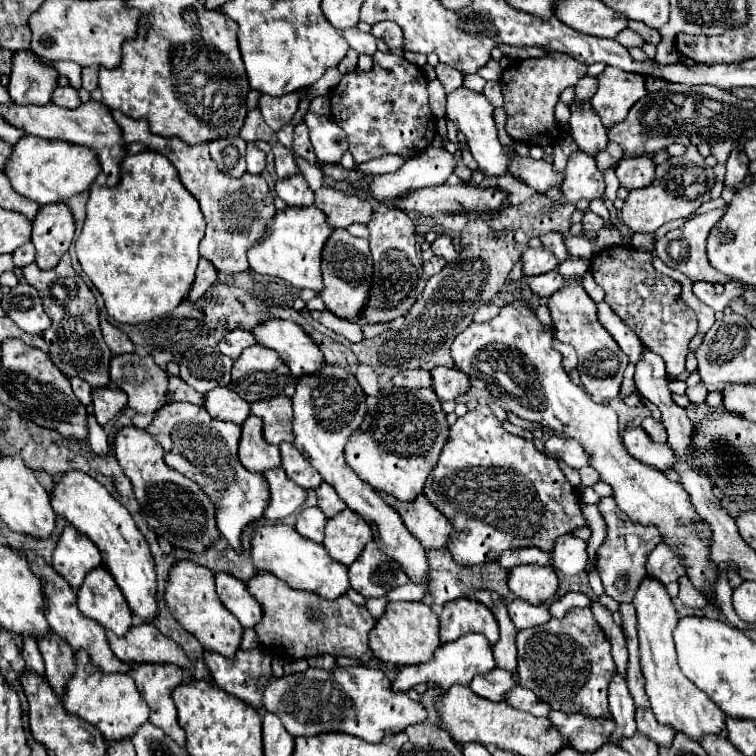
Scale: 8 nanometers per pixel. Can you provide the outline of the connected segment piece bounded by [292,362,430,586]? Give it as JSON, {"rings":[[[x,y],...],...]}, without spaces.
{"rings":[[[322,362],[320,372],[298,378],[292,402],[294,402],[294,446],[320,472],[324,482],[334,486],[334,490],[348,504],[348,508],[360,514],[370,524],[378,550],[396,560],[406,572],[406,576],[410,576],[410,582],[428,586],[430,570],[426,550],[422,548],[422,544],[418,544],[418,540],[414,540],[414,536],[410,536],[398,512],[390,504],[386,504],[378,496],[378,492],[374,492],[374,488],[362,482],[344,460],[346,440],[354,430],[358,430],[358,426],[366,416],[366,394],[360,388],[356,376],[346,372],[346,368],[338,364]]]}

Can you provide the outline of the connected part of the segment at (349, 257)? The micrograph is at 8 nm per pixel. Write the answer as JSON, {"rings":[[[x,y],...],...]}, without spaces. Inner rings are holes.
{"rings":[[[334,228],[322,250],[322,276],[324,288],[320,292],[322,302],[330,312],[340,318],[358,318],[370,290],[372,280],[372,254],[366,238],[354,238],[346,228]]]}

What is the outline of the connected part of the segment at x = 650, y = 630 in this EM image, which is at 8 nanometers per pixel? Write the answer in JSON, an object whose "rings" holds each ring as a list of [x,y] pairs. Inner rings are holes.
{"rings":[[[646,576],[640,582],[640,588],[636,590],[632,602],[638,620],[636,630],[640,638],[640,664],[642,664],[642,674],[646,678],[646,694],[650,698],[658,722],[670,724],[674,730],[684,732],[696,742],[700,742],[706,734],[726,736],[726,724],[724,724],[726,714],[700,688],[696,688],[678,668],[672,632],[680,618],[676,614],[672,598],[666,592],[666,586],[658,578]]]}

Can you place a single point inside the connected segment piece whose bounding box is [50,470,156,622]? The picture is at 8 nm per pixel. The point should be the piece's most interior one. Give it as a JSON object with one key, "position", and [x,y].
{"position":[84,502]}

